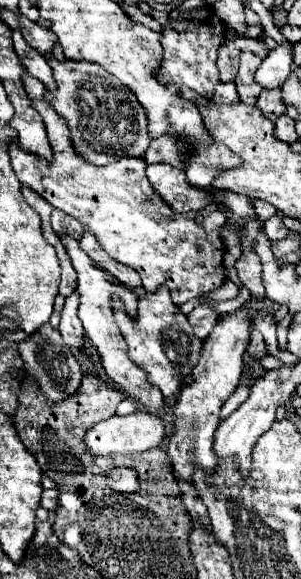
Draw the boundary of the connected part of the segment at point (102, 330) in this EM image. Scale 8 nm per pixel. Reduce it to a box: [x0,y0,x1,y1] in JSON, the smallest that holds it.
[67,237,163,407]

